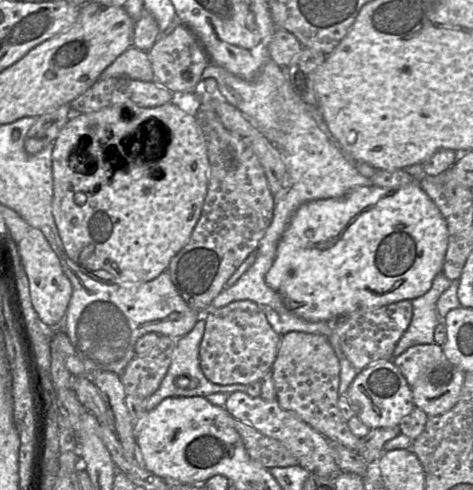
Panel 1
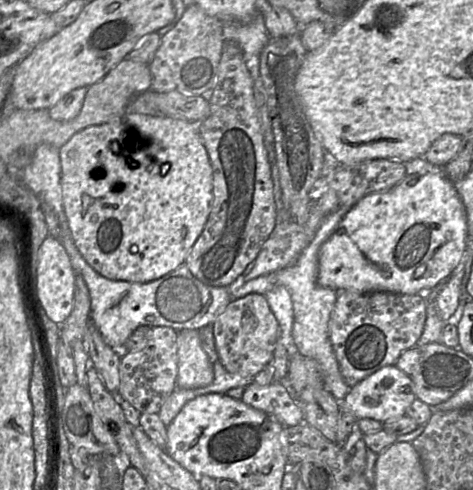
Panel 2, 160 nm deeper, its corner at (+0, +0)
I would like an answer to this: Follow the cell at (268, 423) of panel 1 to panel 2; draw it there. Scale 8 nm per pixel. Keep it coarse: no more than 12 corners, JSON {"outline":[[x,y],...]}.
{"outline":[[283,382],[245,387],[241,400],[284,427],[304,422]]}

